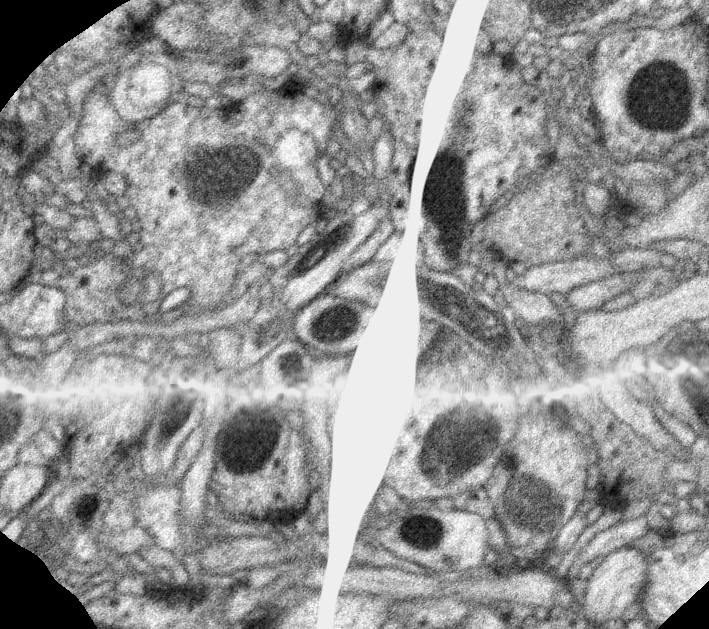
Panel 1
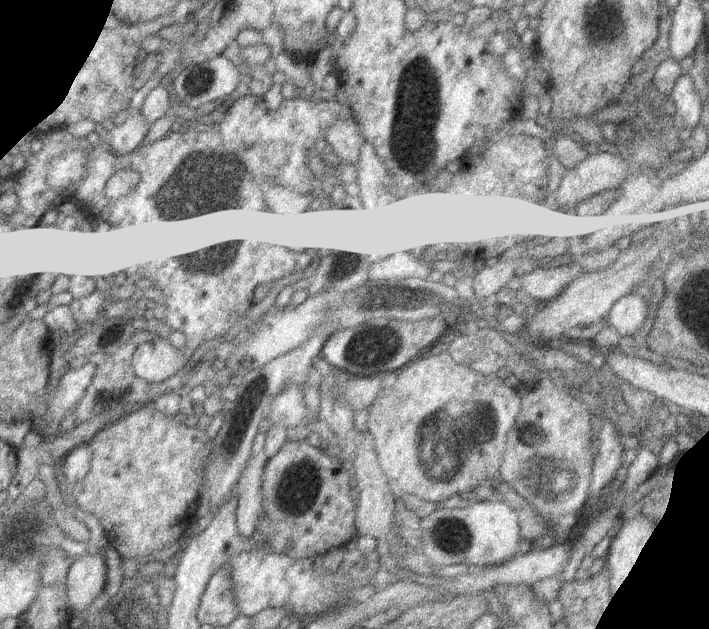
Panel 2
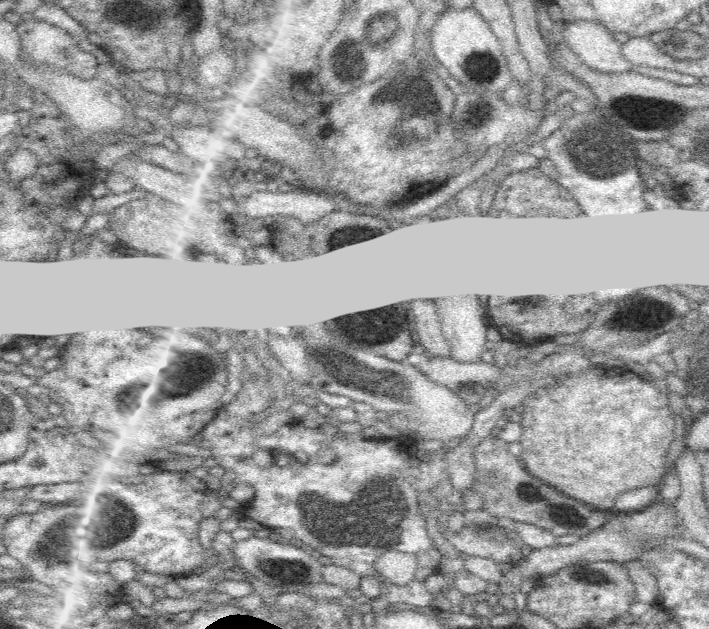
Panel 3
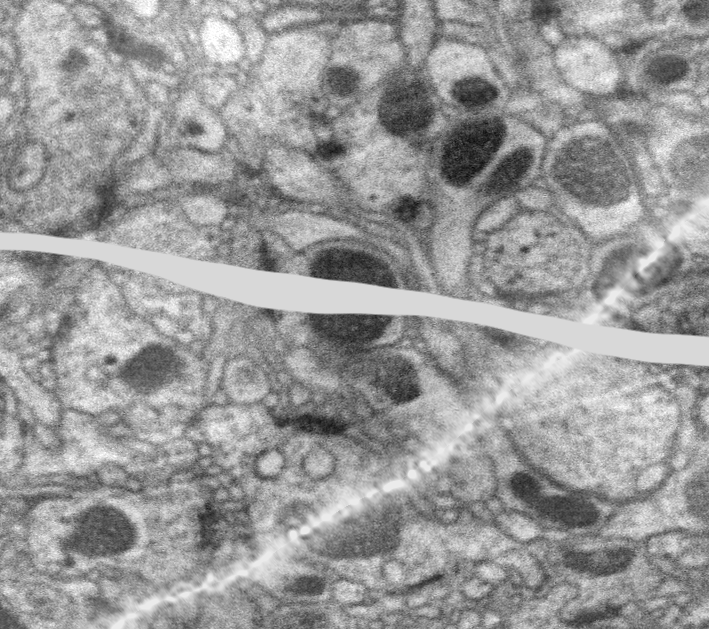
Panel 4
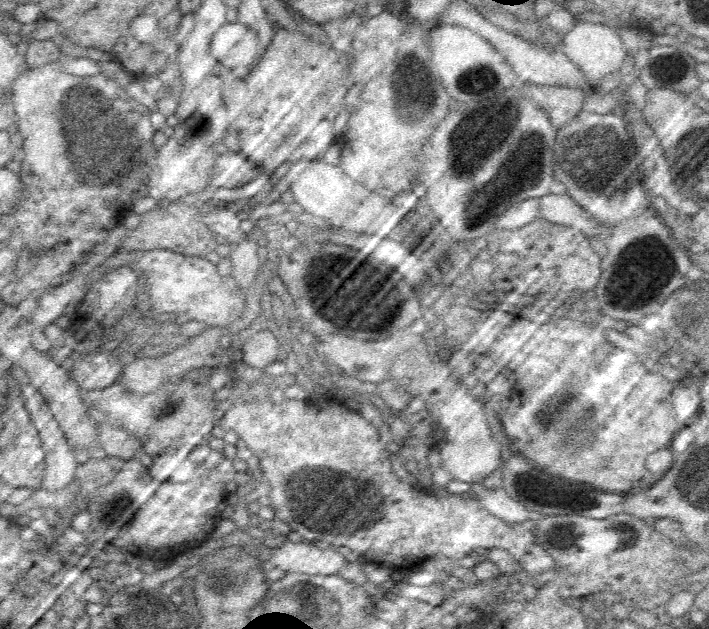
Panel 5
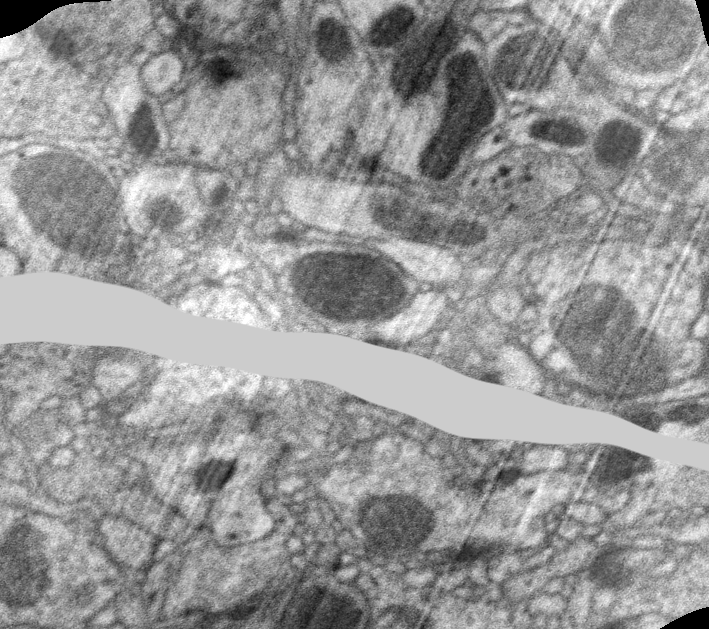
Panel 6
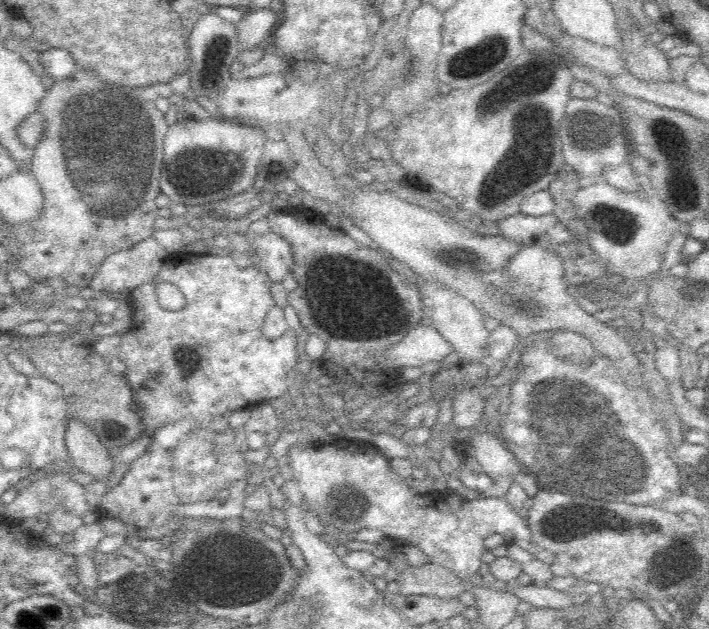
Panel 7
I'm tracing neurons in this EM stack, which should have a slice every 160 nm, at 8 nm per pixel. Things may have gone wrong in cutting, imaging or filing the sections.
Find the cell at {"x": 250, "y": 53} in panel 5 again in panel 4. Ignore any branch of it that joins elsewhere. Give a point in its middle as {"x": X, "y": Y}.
{"x": 222, "y": 42}

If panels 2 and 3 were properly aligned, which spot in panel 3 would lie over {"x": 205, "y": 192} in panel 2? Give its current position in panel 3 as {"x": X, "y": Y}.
{"x": 347, "y": 509}

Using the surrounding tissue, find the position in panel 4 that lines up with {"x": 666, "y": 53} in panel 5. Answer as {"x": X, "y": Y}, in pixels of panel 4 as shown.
{"x": 661, "y": 54}

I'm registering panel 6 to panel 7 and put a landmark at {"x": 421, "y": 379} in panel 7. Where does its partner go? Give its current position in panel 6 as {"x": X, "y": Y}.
{"x": 442, "y": 332}

